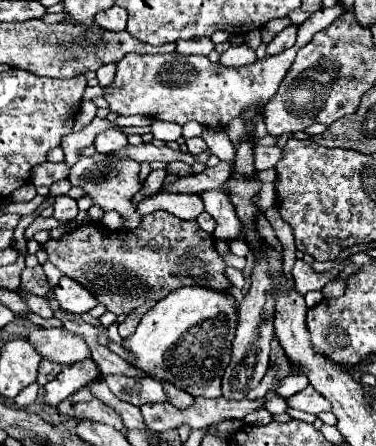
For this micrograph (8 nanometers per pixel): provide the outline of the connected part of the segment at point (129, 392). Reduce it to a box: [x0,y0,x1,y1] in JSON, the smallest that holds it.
[101,376,167,406]

